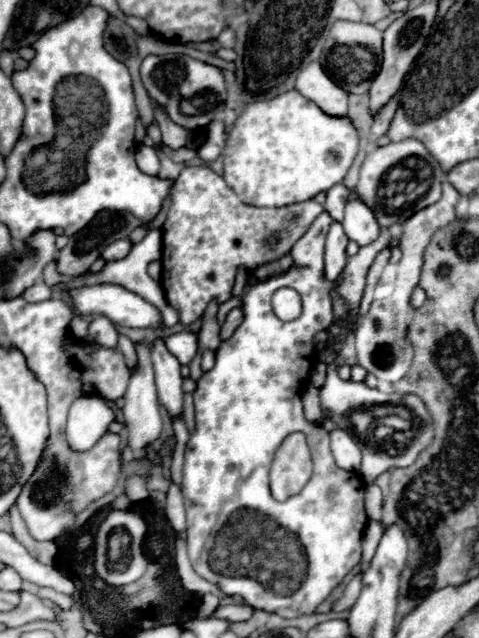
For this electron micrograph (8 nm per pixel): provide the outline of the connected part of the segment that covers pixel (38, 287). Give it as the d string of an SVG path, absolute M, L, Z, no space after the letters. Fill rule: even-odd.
M38 281L36 285L28 287L28 289L22 293L22 297L24 297L28 303L38 303L38 301L50 299L52 295L54 295L54 293L52 293L52 289L50 289L44 281Z

